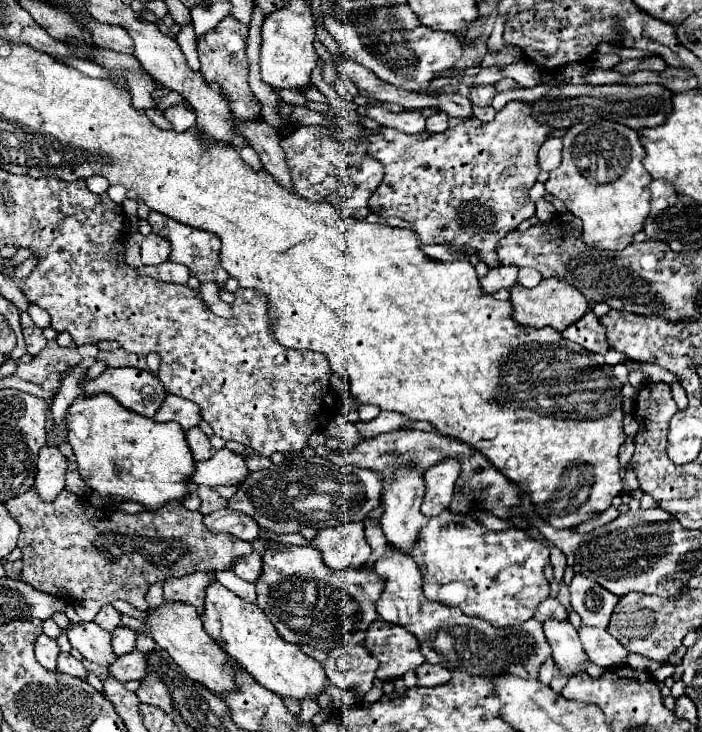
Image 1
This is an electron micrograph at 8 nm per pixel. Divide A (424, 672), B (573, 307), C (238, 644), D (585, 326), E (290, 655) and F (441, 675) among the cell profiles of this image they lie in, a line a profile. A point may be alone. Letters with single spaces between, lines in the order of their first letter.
A F
B
C E
D

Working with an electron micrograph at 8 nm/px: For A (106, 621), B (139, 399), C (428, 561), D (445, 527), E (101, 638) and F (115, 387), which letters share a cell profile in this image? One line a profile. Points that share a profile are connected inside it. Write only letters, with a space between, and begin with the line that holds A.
A
B F
C D
E

